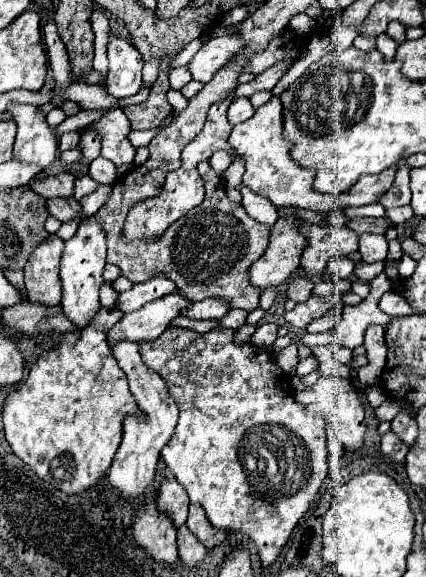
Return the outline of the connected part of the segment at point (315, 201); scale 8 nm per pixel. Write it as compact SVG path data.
M273 97L267 105L259 107L255 115L233 127L229 145L233 151L245 161L245 175L243 183L253 189L257 195L267 197L277 209L279 207L303 207L311 211L345 211L347 207L359 207L367 205L371 201L379 201L379 197L391 187L395 179L395 169L385 169L379 175L363 175L357 183L348 191L341 193L338 197L329 197L325 193L317 193L313 189L315 169L305 169L297 165L291 159L293 143L289 143L283 137L283 121L281 121L281 101L279 97Z

